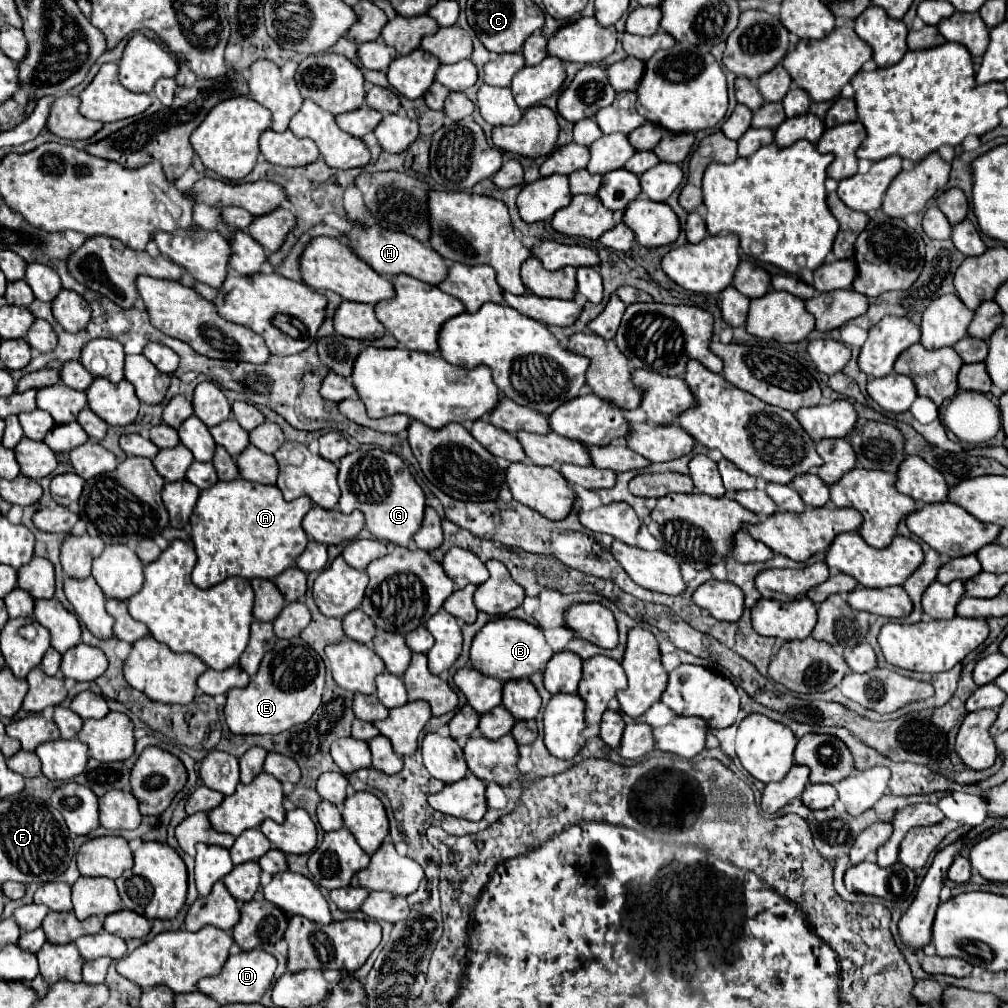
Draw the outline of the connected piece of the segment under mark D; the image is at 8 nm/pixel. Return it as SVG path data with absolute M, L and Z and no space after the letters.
M251 949L251 951L241 951L239 955L231 955L221 973L215 977L205 977L197 983L199 991L205 991L205 995L217 999L217 1003L227 1005L227 1003L259 1003L267 987L271 985L273 973L277 967L277 959L263 951L263 949Z

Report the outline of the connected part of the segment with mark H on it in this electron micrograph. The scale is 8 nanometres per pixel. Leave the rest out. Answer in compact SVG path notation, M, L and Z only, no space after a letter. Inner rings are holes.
M373 225L373 227L357 227L357 229L353 229L347 235L347 239L353 243L353 251L361 259L367 259L367 263L379 275L397 277L397 275L405 273L405 275L415 277L415 279L419 279L423 283L429 283L429 285L439 285L449 275L447 261L437 251L433 251L431 245L421 243L421 241L417 241L413 237L405 237L405 235L395 233L395 231L383 231L381 227Z

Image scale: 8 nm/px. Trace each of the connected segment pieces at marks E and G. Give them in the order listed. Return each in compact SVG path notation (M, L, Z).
M301 637L277 639L275 647L265 653L257 675L245 689L231 689L225 703L225 721L237 735L277 735L293 725L305 723L321 705L325 685L323 659Z
M359 449L355 453L345 455L339 461L339 487L341 487L341 499L339 499L341 513L351 513L359 509L365 515L365 527L379 541L407 545L407 541L413 537L417 547L423 551L431 551L441 545L443 541L441 519L435 513L435 509L431 507L425 509L423 489L417 485L409 467L397 455L387 453L383 449Z

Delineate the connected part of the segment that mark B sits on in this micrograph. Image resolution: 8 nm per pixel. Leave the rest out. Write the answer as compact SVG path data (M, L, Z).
M501 617L489 621L471 643L471 667L483 675L495 677L499 681L523 679L535 671L543 671L545 663L553 657L553 649L547 645L545 635L539 627L511 617Z

